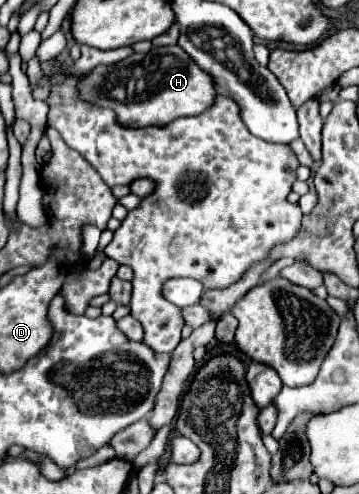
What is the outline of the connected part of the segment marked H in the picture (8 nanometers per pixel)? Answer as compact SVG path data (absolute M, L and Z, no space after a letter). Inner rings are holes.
M179 45L153 47L147 55L133 53L113 65L99 65L77 81L77 93L83 101L113 109L121 127L167 125L177 117L203 113L215 99L211 77L203 73Z

